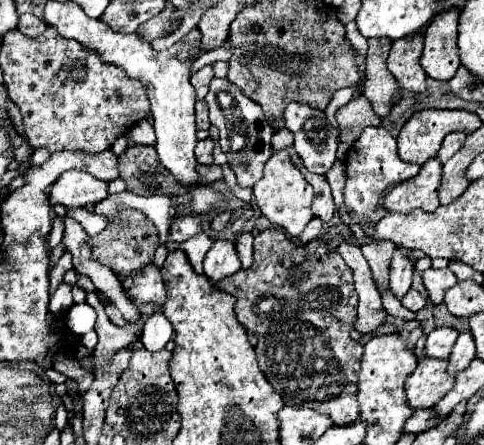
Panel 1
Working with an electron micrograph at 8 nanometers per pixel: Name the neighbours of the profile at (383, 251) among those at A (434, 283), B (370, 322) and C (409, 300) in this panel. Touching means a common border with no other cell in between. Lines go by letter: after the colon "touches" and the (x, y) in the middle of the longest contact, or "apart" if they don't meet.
A: apart
B: touches (370, 269)
C: apart

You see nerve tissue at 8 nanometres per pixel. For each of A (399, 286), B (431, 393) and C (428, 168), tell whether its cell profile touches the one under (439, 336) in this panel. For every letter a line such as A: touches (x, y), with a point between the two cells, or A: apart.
A: apart
B: touches (437, 358)
C: apart

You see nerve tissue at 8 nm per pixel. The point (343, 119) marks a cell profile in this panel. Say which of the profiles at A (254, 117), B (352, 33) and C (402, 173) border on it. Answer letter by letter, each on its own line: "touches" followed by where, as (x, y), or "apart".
A: apart
B: apart
C: touches (363, 130)

